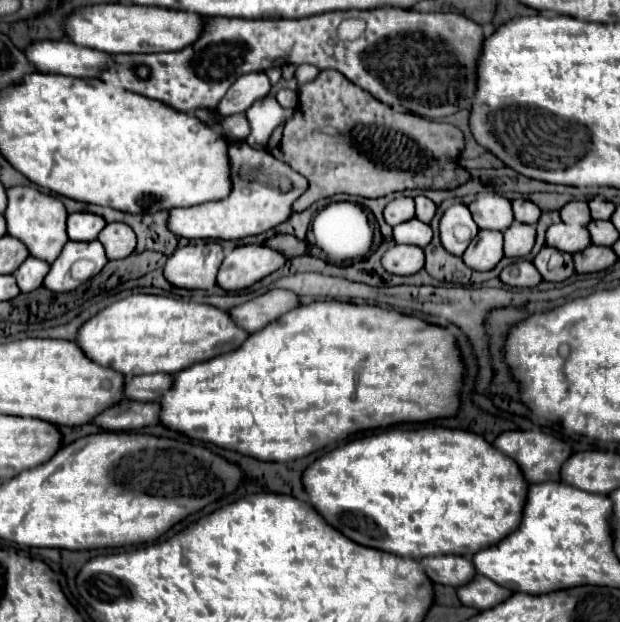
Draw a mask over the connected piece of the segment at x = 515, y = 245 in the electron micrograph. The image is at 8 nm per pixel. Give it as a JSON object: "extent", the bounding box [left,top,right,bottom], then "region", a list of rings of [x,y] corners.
{"extent":[504,222,536,258],"region":[[[514,222],[504,232],[504,254],[508,258],[522,258],[534,248],[534,242],[536,242],[536,228]]]}

